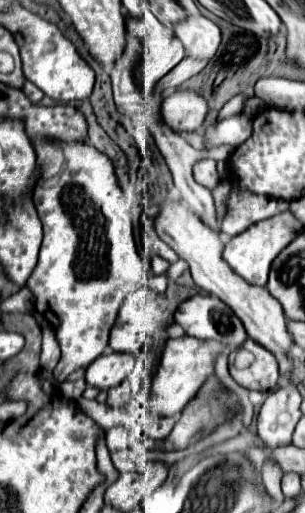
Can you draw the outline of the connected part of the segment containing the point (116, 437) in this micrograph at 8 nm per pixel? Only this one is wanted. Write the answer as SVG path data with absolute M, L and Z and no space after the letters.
M114 427L106 433L106 445L108 445L108 451L114 453L114 451L120 451L120 449L126 449L128 447L128 431L124 427Z

